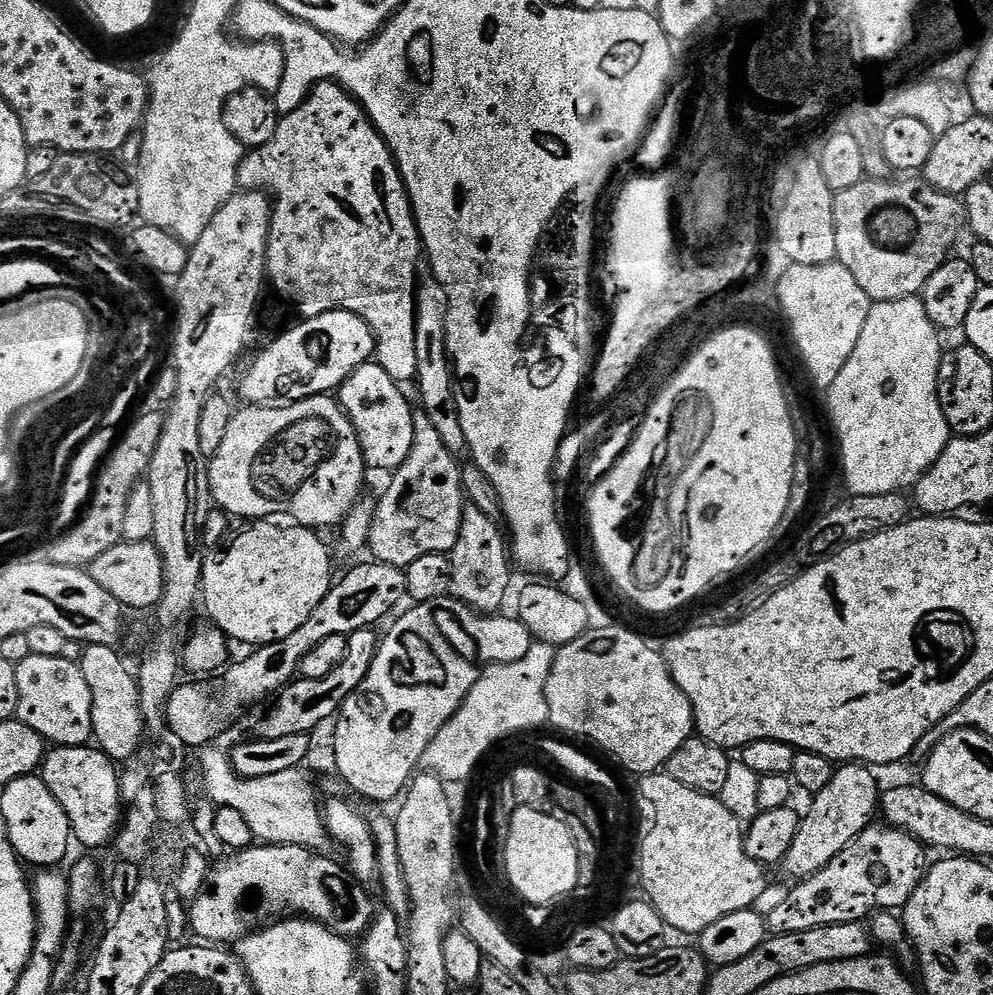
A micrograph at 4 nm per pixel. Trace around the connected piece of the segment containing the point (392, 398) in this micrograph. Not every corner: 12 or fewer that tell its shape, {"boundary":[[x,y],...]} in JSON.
{"boundary":[[379,362],[338,389],[369,469],[410,458],[414,408]]}

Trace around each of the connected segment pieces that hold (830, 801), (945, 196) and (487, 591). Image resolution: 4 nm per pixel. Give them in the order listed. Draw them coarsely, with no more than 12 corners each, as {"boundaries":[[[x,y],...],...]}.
{"boundaries":[[[841,763],[811,797],[782,861],[817,874],[873,823],[882,787],[867,764]],[[920,178],[834,196],[836,260],[870,300],[920,296],[962,200]],[[468,504],[450,553],[451,595],[501,611],[512,584],[501,525]]]}

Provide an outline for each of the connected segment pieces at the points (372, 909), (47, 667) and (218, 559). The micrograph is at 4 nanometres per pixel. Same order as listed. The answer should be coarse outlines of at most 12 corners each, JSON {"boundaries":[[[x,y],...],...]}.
{"boundaries":[[[269,844],[221,859],[192,932],[235,945],[289,914],[360,938],[378,907],[343,863]],[[27,656],[16,665],[21,720],[49,745],[93,739],[79,663]],[[245,523],[204,557],[233,641],[289,637],[334,585],[315,531]]]}

